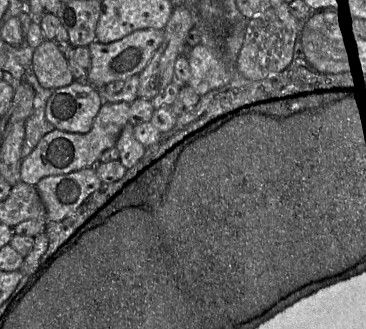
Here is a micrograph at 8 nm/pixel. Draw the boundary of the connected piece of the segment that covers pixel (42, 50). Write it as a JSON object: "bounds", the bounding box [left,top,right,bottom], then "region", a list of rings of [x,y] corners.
{"bounds":[32,40,75,90],"region":[[[44,40],[34,50],[32,67],[38,82],[46,89],[56,90],[75,81],[67,59],[60,52],[55,41]]]}

